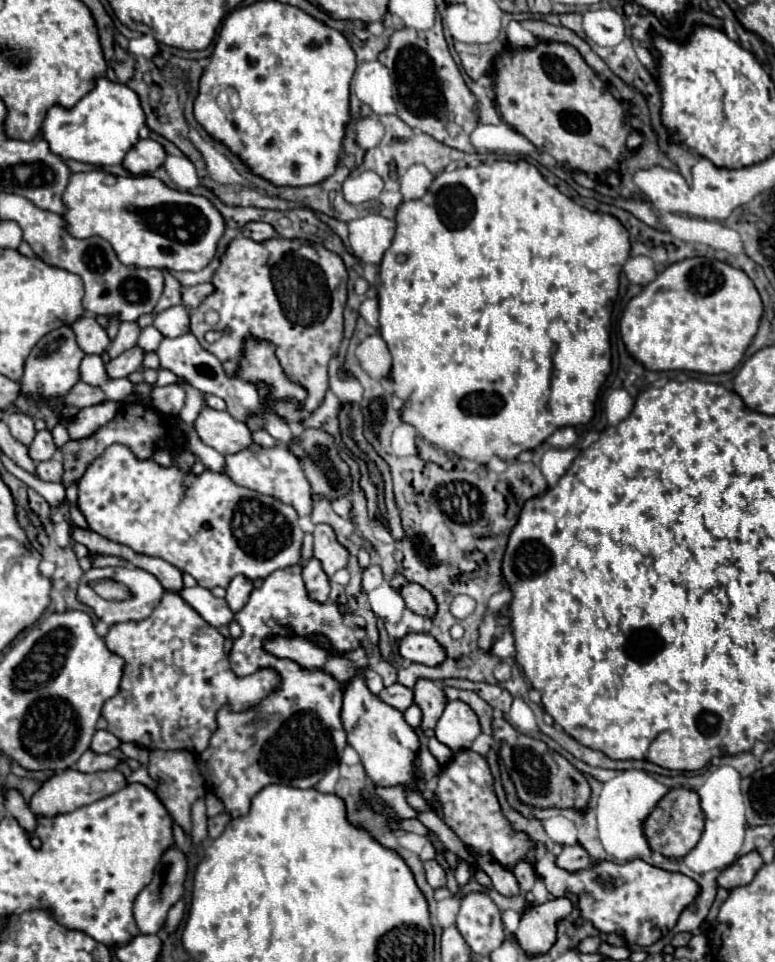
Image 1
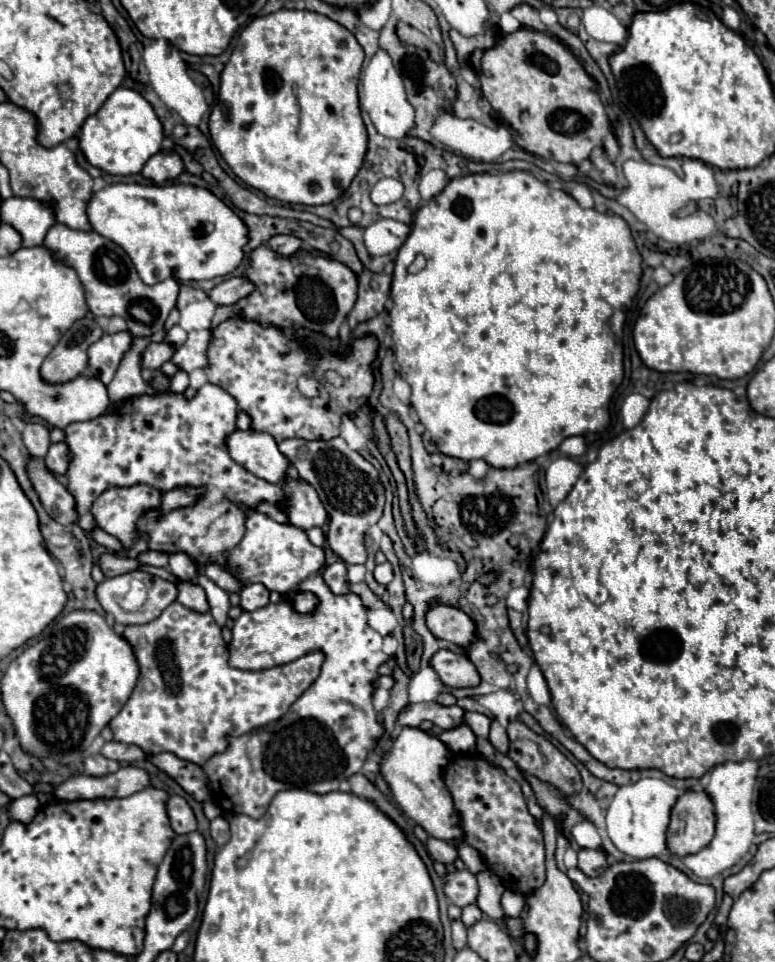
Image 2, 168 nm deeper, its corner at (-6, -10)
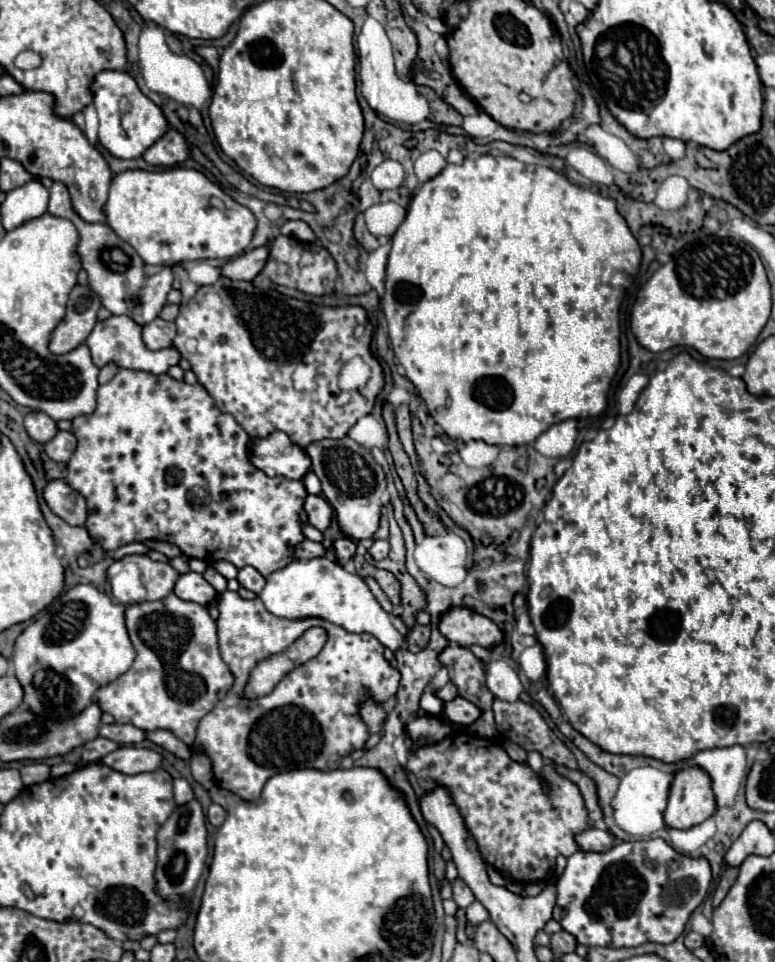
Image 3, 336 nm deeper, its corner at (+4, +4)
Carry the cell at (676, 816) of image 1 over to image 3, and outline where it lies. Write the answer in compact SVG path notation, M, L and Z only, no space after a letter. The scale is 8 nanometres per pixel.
M693 766L675 774L665 810L665 824L669 828L693 828L713 816L715 810L711 778L703 770Z

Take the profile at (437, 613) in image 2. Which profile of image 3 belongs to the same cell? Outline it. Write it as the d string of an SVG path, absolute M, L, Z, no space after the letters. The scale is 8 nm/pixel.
M453 606L439 616L439 632L459 646L479 644L491 648L503 640L501 630L489 618L463 606Z

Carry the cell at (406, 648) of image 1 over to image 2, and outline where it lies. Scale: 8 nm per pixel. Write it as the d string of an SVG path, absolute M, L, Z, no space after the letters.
M439 650L431 660L433 670L439 674L441 682L451 688L469 688L481 682L477 668L465 654L457 654L451 650Z

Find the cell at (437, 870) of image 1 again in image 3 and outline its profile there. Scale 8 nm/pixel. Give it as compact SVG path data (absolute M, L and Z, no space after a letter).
M461 878L453 880L453 900L455 900L457 906L461 906L461 908L467 908L467 906L475 900L475 896L471 894L471 888L469 888Z

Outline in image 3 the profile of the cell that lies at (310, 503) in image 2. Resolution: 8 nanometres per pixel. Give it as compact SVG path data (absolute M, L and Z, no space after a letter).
M307 494L305 504L303 504L311 526L325 530L333 518L333 510L329 506L329 502L323 496L315 496L315 494Z

